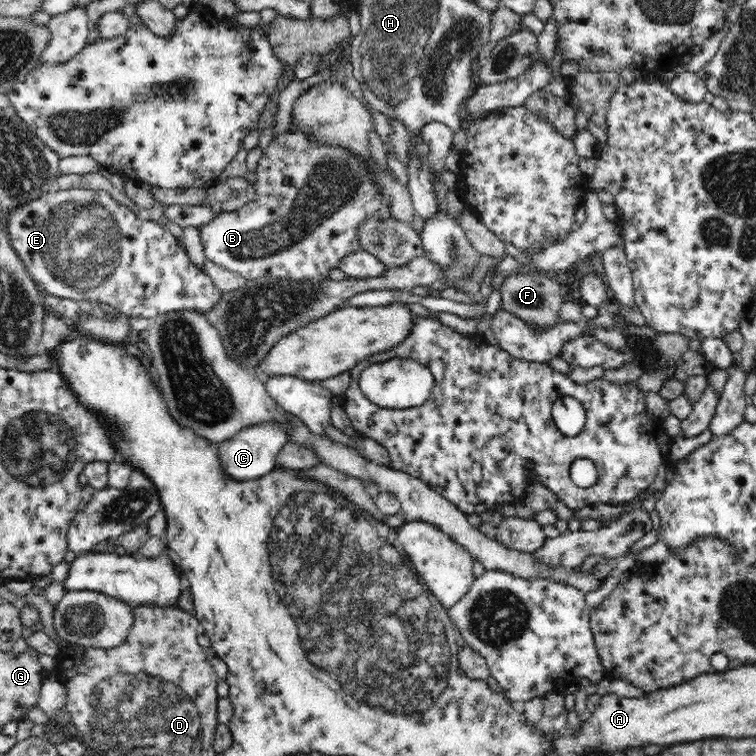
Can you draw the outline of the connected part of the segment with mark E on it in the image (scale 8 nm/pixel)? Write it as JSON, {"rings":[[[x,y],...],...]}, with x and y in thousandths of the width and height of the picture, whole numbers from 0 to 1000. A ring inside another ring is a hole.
{"rings":[[[93,250],[79,251],[77,254],[61,254],[50,263],[42,263],[37,269],[29,269],[25,272],[16,274],[7,286],[4,299],[7,299],[9,315],[13,317],[21,340],[26,343],[30,351],[34,351],[36,360],[40,361],[40,365],[49,373],[57,386],[70,389],[77,394],[91,394],[93,397],[107,401],[115,399],[118,402],[144,402],[165,419],[196,422],[239,410],[274,415],[291,397],[291,384],[287,382],[280,369],[267,354],[257,349],[255,344],[251,344],[251,339],[246,337],[245,328],[239,325],[237,317],[222,303],[204,292],[185,291],[183,284],[172,279],[172,275],[148,263],[140,253],[136,254],[128,250]]]}

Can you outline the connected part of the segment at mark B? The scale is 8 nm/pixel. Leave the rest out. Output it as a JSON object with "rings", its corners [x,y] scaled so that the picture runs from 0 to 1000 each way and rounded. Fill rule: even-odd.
{"rings":[[[386,163],[368,185],[360,185],[360,190],[348,198],[339,228],[324,235],[337,249],[339,262],[316,276],[291,282],[263,303],[271,341],[313,360],[328,372],[358,366],[378,372],[431,373],[437,354],[450,354],[456,343],[481,333],[476,319],[479,296],[487,291],[519,288],[519,269],[504,254],[493,225],[470,201],[454,190],[421,189],[411,172],[396,172]]]}

